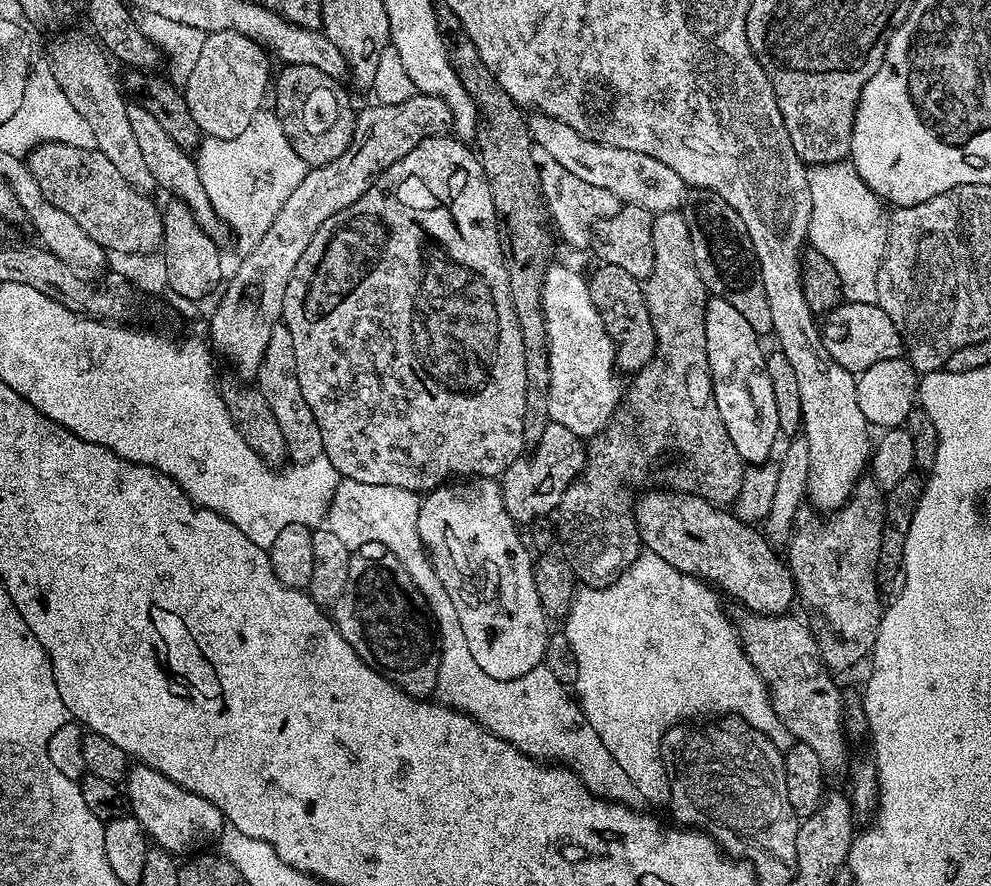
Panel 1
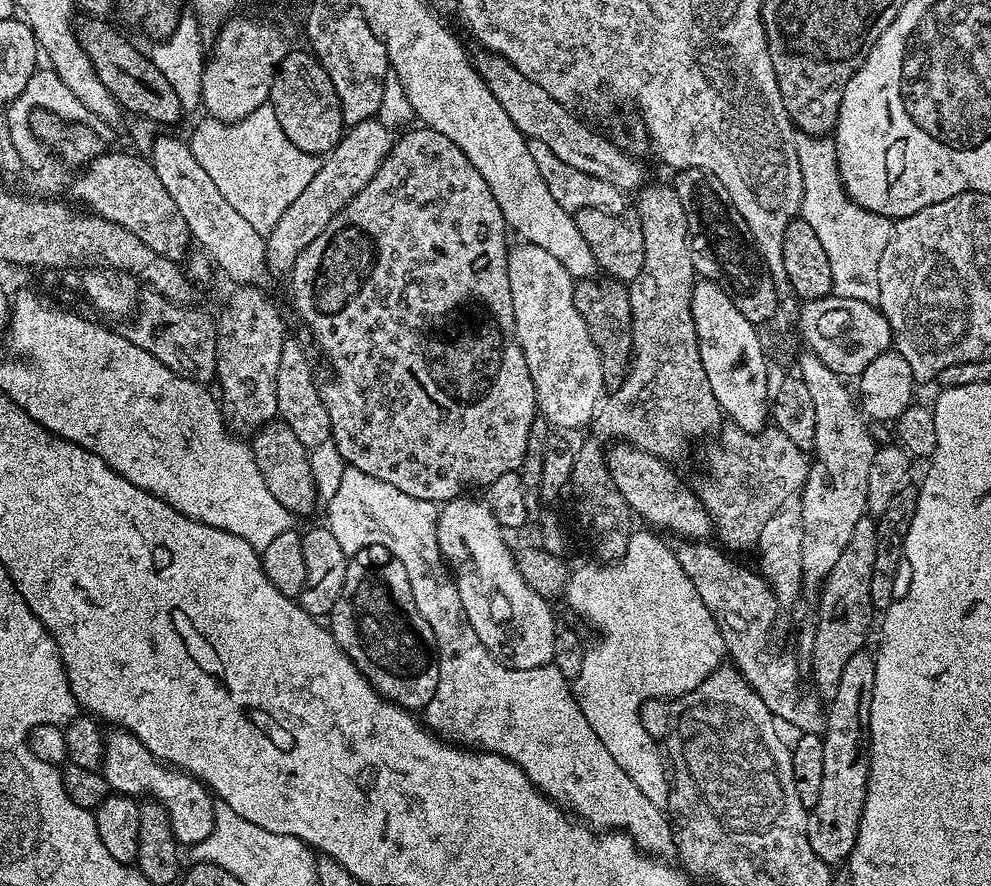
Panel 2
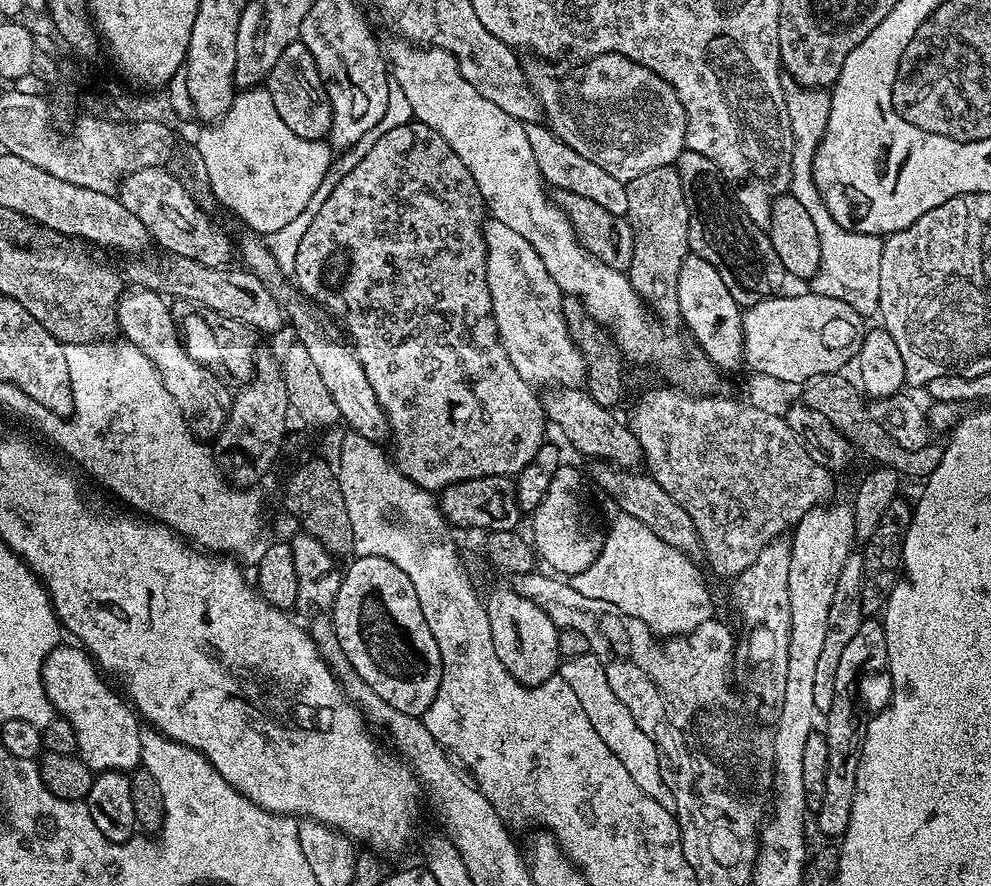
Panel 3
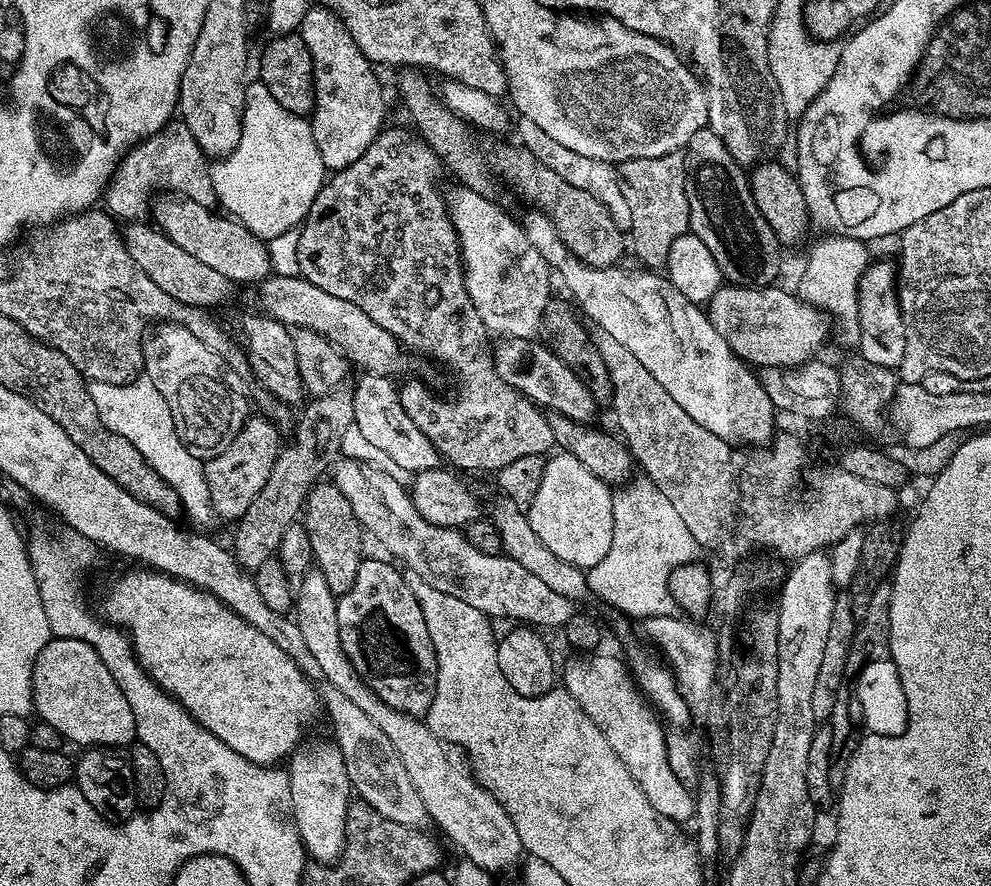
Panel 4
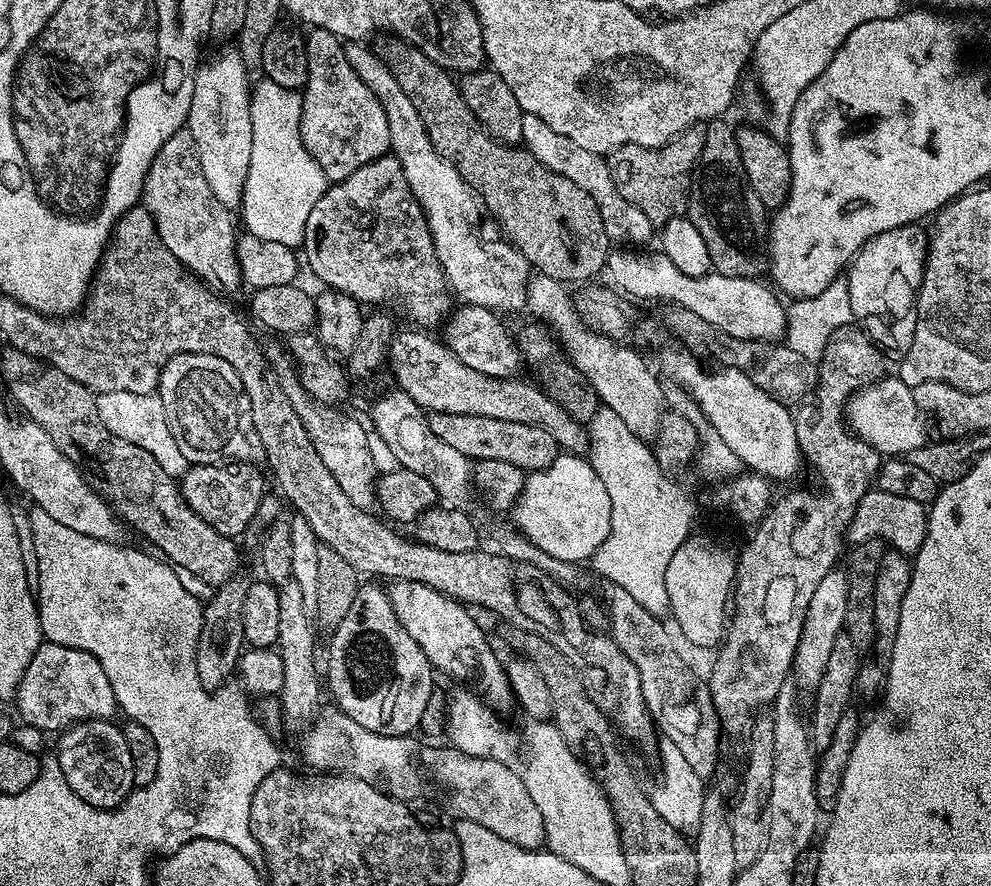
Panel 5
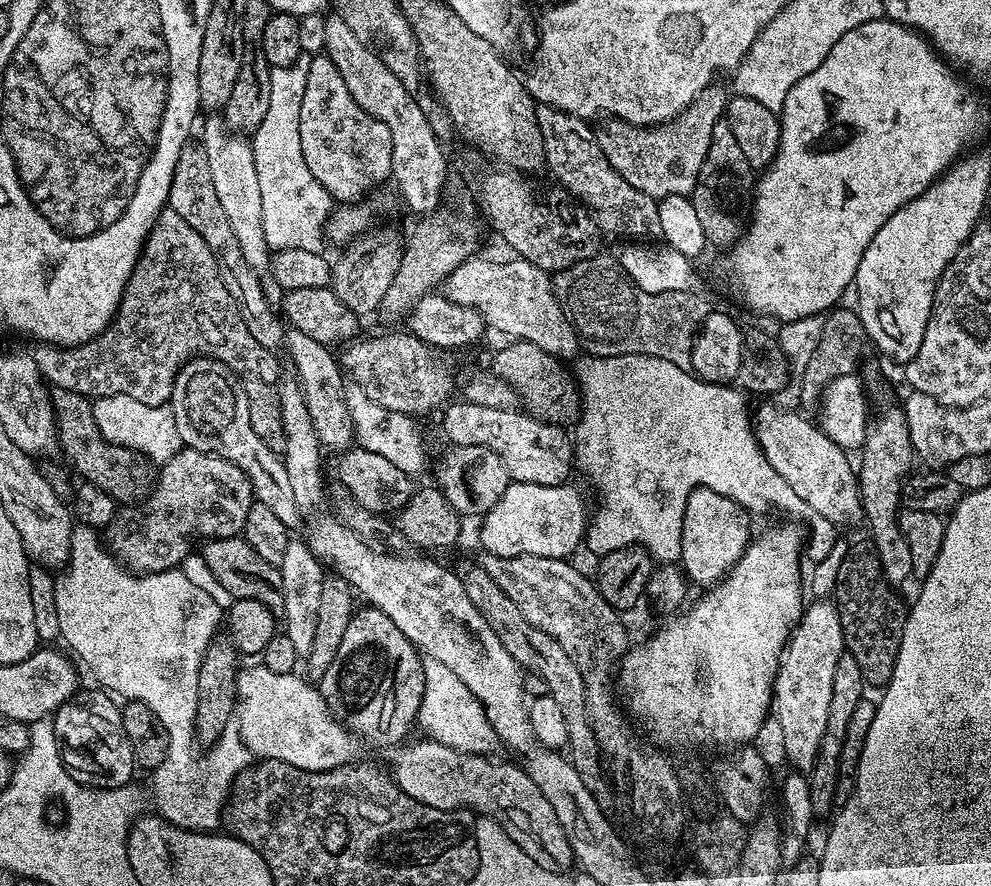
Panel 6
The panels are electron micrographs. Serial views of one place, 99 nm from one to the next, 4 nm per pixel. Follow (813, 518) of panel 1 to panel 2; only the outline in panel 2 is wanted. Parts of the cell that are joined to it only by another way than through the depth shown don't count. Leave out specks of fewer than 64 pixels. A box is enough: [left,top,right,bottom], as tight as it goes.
[810,518,876,702]

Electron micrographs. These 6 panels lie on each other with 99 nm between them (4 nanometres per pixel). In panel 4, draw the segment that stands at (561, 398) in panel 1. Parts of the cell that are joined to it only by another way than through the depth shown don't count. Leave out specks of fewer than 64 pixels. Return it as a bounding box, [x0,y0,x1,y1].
[446,186,550,341]

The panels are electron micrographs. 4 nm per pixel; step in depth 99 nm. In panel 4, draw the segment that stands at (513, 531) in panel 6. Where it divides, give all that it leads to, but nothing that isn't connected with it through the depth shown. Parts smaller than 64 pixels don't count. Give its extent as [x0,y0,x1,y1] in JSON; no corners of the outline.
[527,453,613,570]

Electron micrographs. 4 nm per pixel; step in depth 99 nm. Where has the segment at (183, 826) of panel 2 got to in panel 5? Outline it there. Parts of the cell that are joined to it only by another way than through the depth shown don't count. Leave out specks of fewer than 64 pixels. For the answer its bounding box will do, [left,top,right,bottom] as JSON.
[14,642,118,734]

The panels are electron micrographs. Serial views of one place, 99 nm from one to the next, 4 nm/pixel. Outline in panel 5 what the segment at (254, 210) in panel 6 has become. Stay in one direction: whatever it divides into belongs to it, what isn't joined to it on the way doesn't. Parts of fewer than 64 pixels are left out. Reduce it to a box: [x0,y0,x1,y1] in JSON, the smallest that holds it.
[186,47,250,210]

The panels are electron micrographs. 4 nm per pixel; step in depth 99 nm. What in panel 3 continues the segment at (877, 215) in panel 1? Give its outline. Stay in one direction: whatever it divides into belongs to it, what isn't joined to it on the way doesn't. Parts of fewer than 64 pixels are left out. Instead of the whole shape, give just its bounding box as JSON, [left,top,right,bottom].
[784,78,884,317]

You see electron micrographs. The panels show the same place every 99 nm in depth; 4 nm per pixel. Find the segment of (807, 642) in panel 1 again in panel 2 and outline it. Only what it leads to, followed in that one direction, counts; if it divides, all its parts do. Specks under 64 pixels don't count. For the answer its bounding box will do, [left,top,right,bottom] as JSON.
[674,539,825,733]

